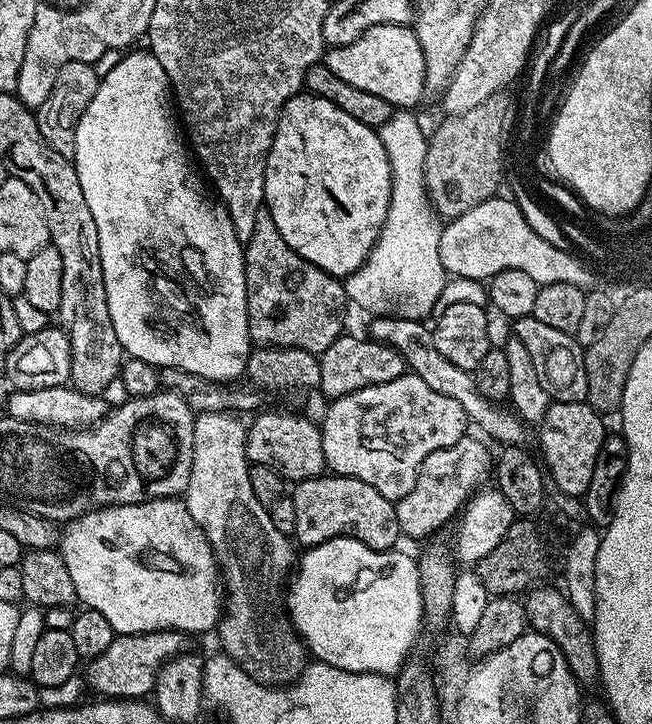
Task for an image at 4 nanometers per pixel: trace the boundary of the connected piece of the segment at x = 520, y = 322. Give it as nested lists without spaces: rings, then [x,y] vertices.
[[[518,316],[511,321],[511,335],[516,337],[526,346],[531,361],[538,374],[539,382],[545,387],[546,394],[552,402],[585,402],[588,399],[588,387],[586,386],[586,366],[584,365],[585,349],[576,341],[575,335],[562,330],[554,330],[554,326],[545,326],[533,316]]]

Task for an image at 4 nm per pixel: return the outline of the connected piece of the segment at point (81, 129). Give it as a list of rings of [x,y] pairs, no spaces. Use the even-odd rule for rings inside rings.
[[[128,50],[119,57],[120,61],[107,73],[100,77],[100,85],[90,98],[90,106],[82,114],[76,131],[76,154],[74,163],[78,182],[82,182],[82,194],[86,194],[86,206],[90,206],[90,215],[94,218],[94,226],[98,226],[98,250],[102,258],[102,278],[106,286],[106,302],[110,306],[110,322],[114,322],[114,334],[118,334],[118,342],[122,342],[125,353],[134,359],[150,363],[156,368],[177,368],[190,374],[198,374],[198,378],[236,382],[245,375],[248,366],[248,353],[253,351],[252,339],[248,336],[248,295],[246,294],[246,270],[244,269],[245,245],[236,236],[234,226],[230,222],[230,214],[215,195],[209,194],[209,185],[205,177],[198,171],[189,145],[182,135],[178,123],[178,112],[174,107],[174,93],[168,82],[166,70],[162,70],[162,62],[154,58],[151,50],[136,52]]]

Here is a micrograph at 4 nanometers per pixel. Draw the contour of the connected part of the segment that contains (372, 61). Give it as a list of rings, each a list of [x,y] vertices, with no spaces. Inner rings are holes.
[[[383,24],[370,26],[362,38],[354,38],[350,46],[328,48],[322,61],[342,82],[367,90],[377,98],[386,98],[397,109],[412,110],[426,96],[426,60],[422,58],[422,46],[418,46],[415,31],[407,24]]]

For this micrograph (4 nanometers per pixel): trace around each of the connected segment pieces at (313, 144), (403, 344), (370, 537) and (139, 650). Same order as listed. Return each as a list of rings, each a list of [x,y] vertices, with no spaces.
[[[307,90],[284,104],[270,154],[266,158],[264,203],[270,218],[274,218],[274,226],[278,226],[278,234],[286,238],[286,246],[290,246],[290,250],[326,274],[347,278],[362,266],[376,245],[390,210],[391,197],[390,158],[377,129],[362,126],[362,122],[350,118],[350,114],[334,106],[334,102],[326,102],[326,98],[318,98]]]
[[[380,314],[373,320],[376,321],[372,324],[371,339],[379,340],[386,346],[398,350],[398,354],[402,354],[405,365],[415,376],[422,378],[422,382],[426,382],[430,390],[438,390],[438,394],[446,394],[446,398],[454,398],[454,402],[462,406],[469,421],[473,425],[480,424],[481,430],[485,433],[482,434],[487,439],[492,438],[500,442],[502,446],[518,446],[524,442],[522,440],[526,428],[520,417],[509,407],[486,398],[486,394],[478,390],[473,373],[462,370],[462,366],[454,366],[454,362],[448,361],[439,352],[438,346],[434,346],[432,328],[427,323],[407,320],[399,314]]]
[[[325,474],[301,480],[293,488],[296,489],[291,489],[290,495],[294,502],[294,540],[297,545],[311,546],[339,536],[349,536],[374,550],[386,552],[397,547],[396,539],[401,539],[402,533],[398,526],[396,505],[382,498],[374,486],[366,486],[366,482],[358,478]]]
[[[160,628],[156,632],[143,632],[122,636],[117,634],[114,642],[98,658],[87,661],[88,684],[99,697],[113,700],[140,700],[153,695],[156,675],[166,662],[177,659],[189,651],[185,633]]]

